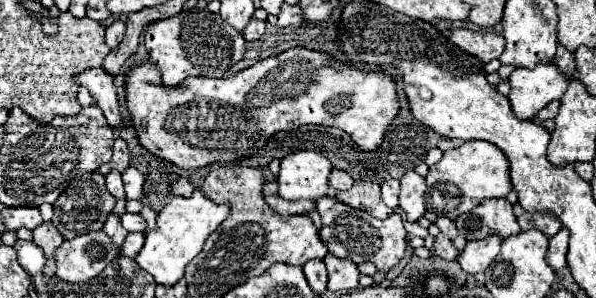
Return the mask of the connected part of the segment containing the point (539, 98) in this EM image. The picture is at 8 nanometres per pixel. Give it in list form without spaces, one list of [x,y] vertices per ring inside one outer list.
[[[554,63],[536,65],[534,69],[514,69],[510,79],[508,101],[518,119],[536,119],[538,111],[550,101],[560,99],[568,87],[564,75],[560,75]]]

